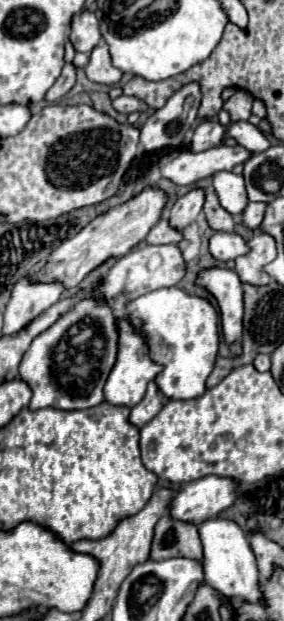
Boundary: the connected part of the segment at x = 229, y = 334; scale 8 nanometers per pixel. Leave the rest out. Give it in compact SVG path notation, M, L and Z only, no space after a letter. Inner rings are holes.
M204 267L196 275L196 285L214 295L220 307L222 333L226 343L242 337L242 281L230 269Z

